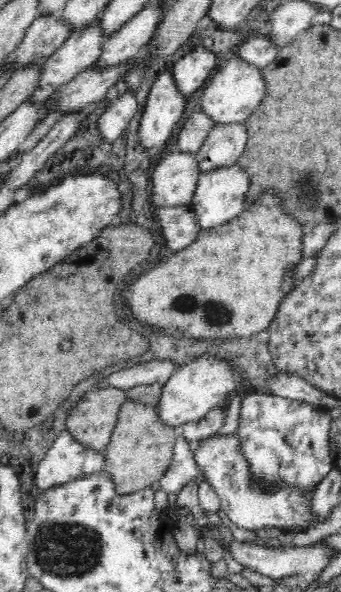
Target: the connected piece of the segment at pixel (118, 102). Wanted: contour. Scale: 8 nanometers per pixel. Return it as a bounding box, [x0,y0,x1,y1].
[97,90,138,144]

